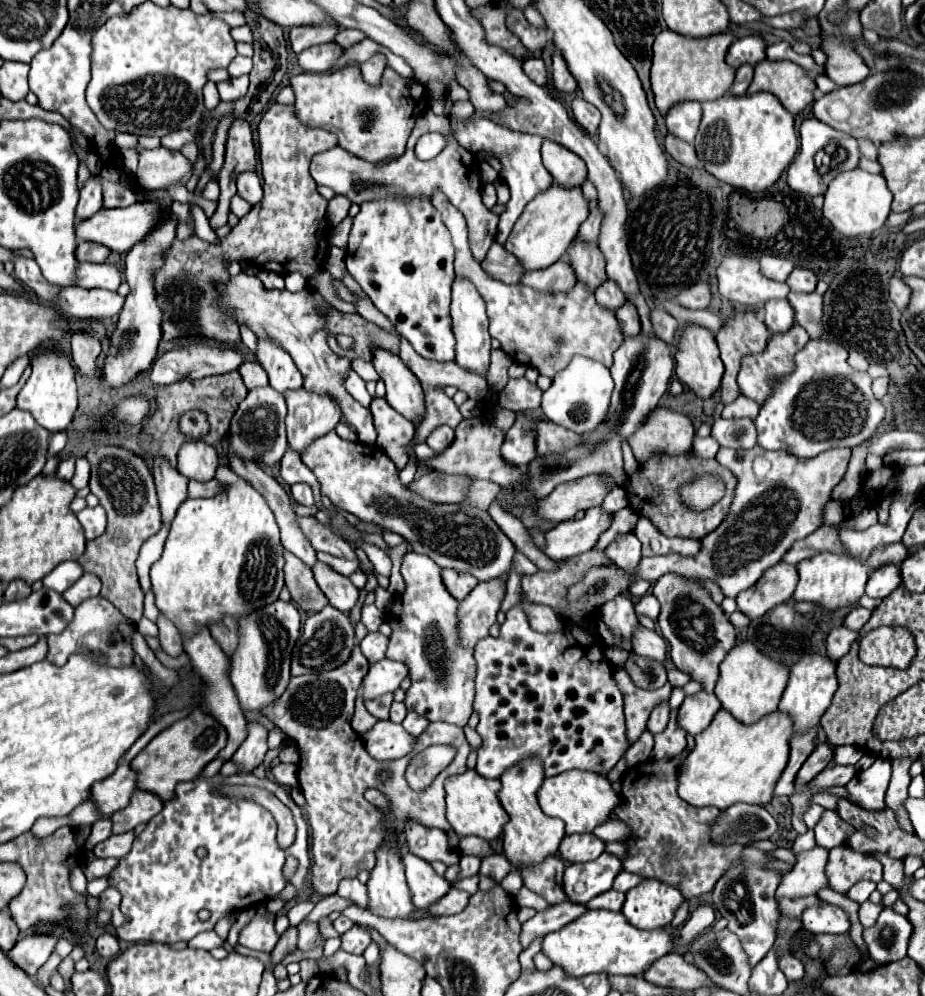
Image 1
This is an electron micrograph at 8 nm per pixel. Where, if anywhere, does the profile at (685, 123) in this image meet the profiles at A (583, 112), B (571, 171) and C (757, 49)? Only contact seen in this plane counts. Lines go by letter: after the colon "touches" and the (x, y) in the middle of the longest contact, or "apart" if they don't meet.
A: apart
B: apart
C: apart

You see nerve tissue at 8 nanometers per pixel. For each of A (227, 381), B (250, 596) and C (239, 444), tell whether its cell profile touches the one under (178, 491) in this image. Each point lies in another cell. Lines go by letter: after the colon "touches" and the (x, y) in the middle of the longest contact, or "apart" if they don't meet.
A: touches (164, 458)
B: touches (177, 509)
C: apart

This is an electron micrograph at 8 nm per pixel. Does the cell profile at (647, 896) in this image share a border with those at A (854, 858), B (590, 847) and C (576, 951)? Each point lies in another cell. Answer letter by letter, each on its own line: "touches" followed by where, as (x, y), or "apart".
A: apart
B: apart
C: touches (640, 927)

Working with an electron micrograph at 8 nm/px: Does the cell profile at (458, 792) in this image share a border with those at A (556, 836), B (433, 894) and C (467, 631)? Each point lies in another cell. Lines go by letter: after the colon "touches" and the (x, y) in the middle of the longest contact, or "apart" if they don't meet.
A: touches (502, 806)
B: apart
C: apart

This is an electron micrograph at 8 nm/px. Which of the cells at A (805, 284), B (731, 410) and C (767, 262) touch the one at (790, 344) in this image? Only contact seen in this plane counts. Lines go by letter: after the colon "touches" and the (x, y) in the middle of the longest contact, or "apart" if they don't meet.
A: apart
B: touches (750, 398)
C: apart

